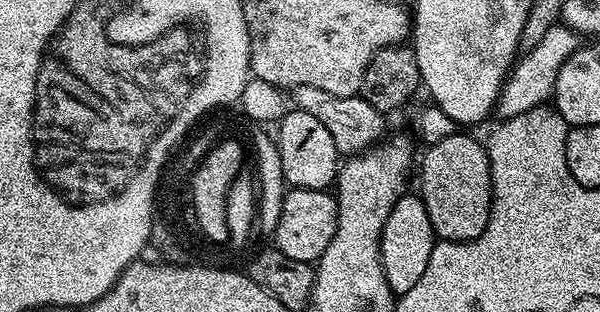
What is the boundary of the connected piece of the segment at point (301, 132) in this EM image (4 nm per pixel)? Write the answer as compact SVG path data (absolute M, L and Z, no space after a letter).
M294 107L277 122L276 129L285 184L295 189L329 190L338 179L340 154L336 143L332 143L332 135L328 135L328 127L324 127L320 119L308 115L308 111Z

